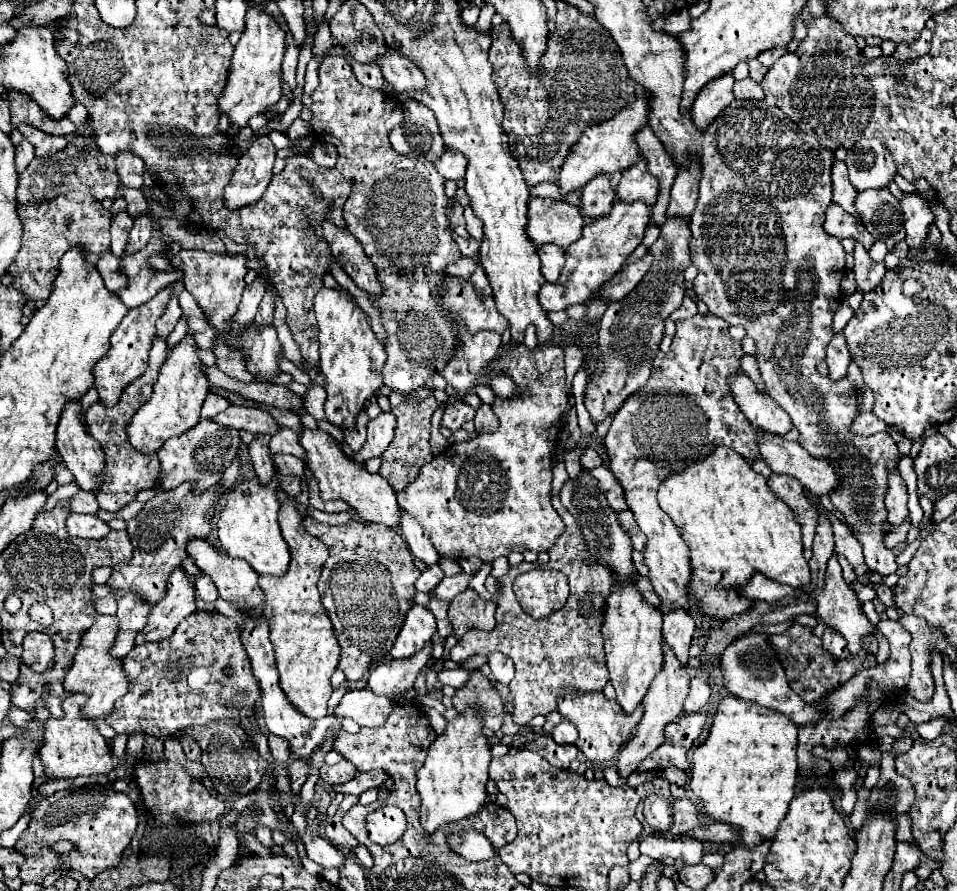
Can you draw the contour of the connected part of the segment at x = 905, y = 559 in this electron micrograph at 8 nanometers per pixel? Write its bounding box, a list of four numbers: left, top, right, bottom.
[896,540,921,566]

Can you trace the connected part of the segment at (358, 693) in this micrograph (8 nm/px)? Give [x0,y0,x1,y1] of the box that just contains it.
[334,688,392,728]

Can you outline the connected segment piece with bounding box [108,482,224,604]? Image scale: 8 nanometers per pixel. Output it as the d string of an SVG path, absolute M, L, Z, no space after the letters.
M184 482L172 490L158 488L156 496L144 504L144 508L128 522L128 536L132 538L134 558L114 566L114 574L108 580L108 586L114 590L116 598L124 596L126 592L138 592L148 602L156 604L166 596L166 584L176 566L188 558L186 546L194 538L206 540L212 532L212 518L208 516L212 504L218 504L222 498L224 488L212 486L200 494L194 492L192 482Z

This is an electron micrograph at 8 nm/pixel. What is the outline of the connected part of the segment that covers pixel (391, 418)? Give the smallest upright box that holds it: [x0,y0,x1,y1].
[352,412,396,462]

